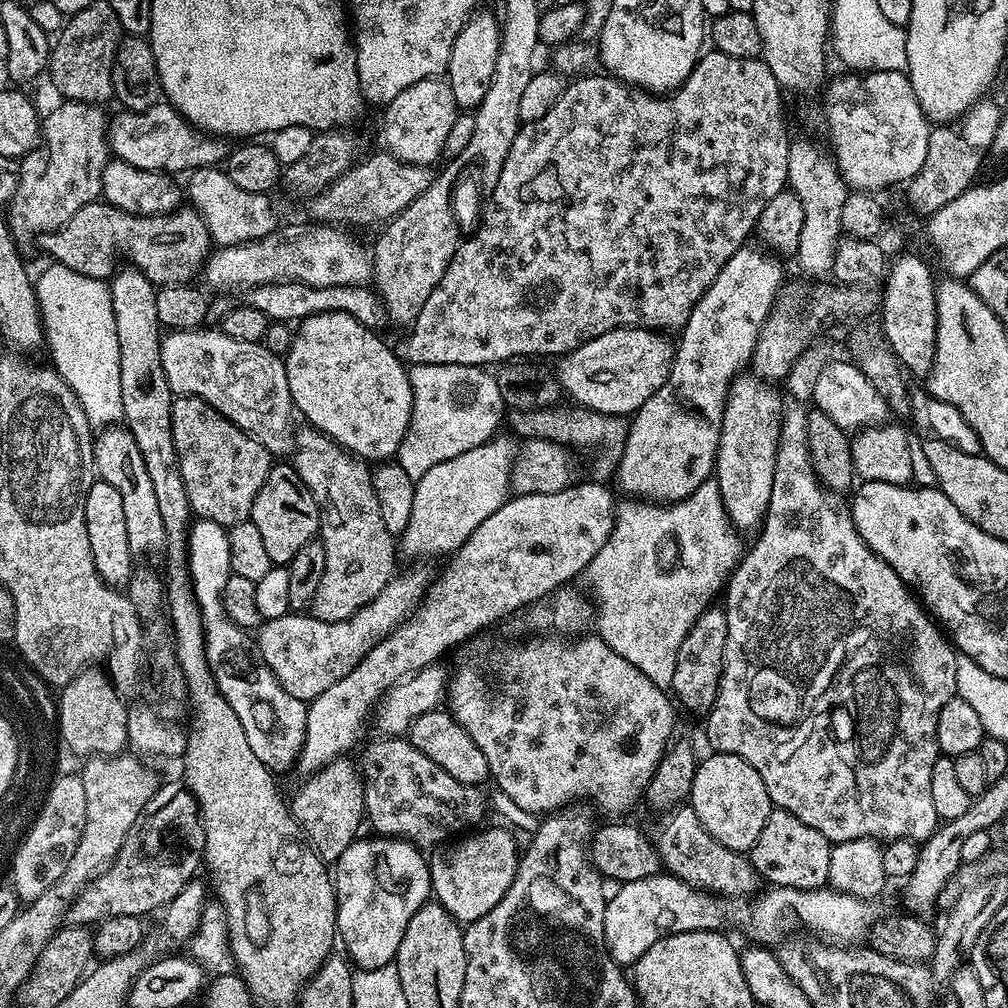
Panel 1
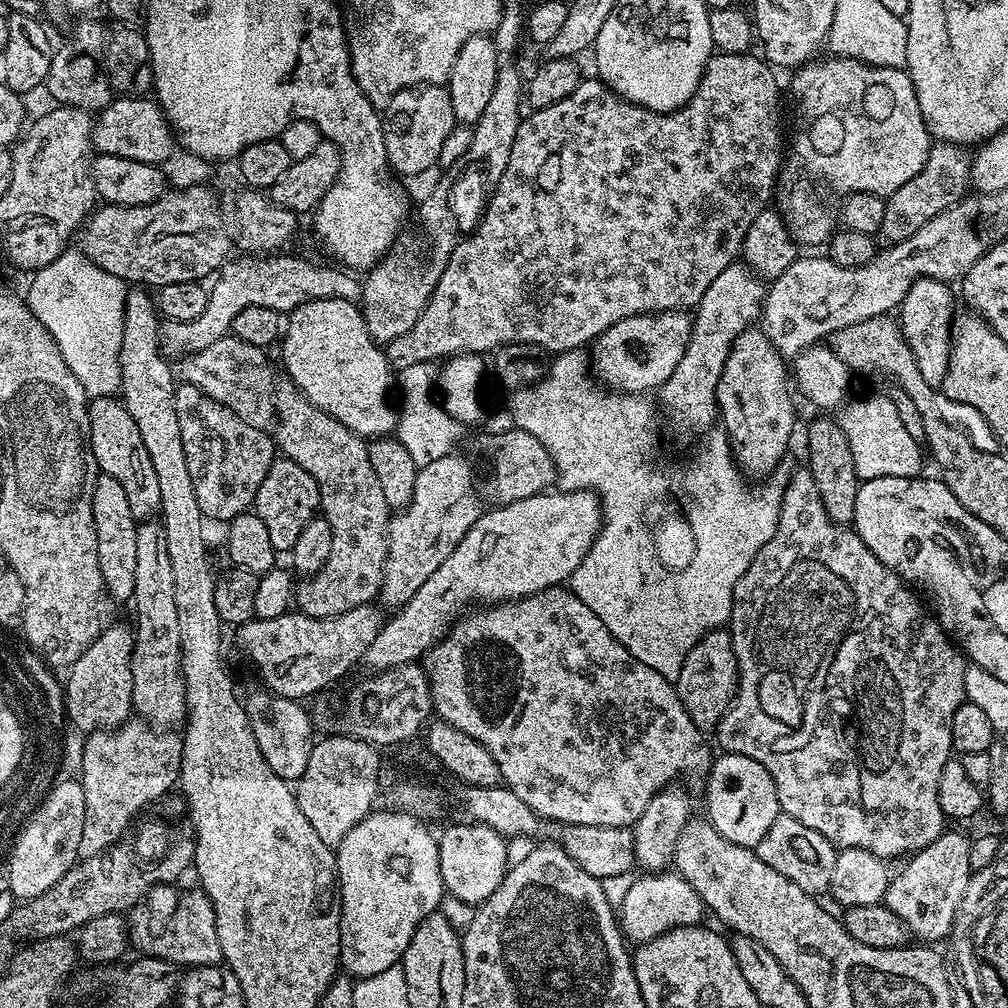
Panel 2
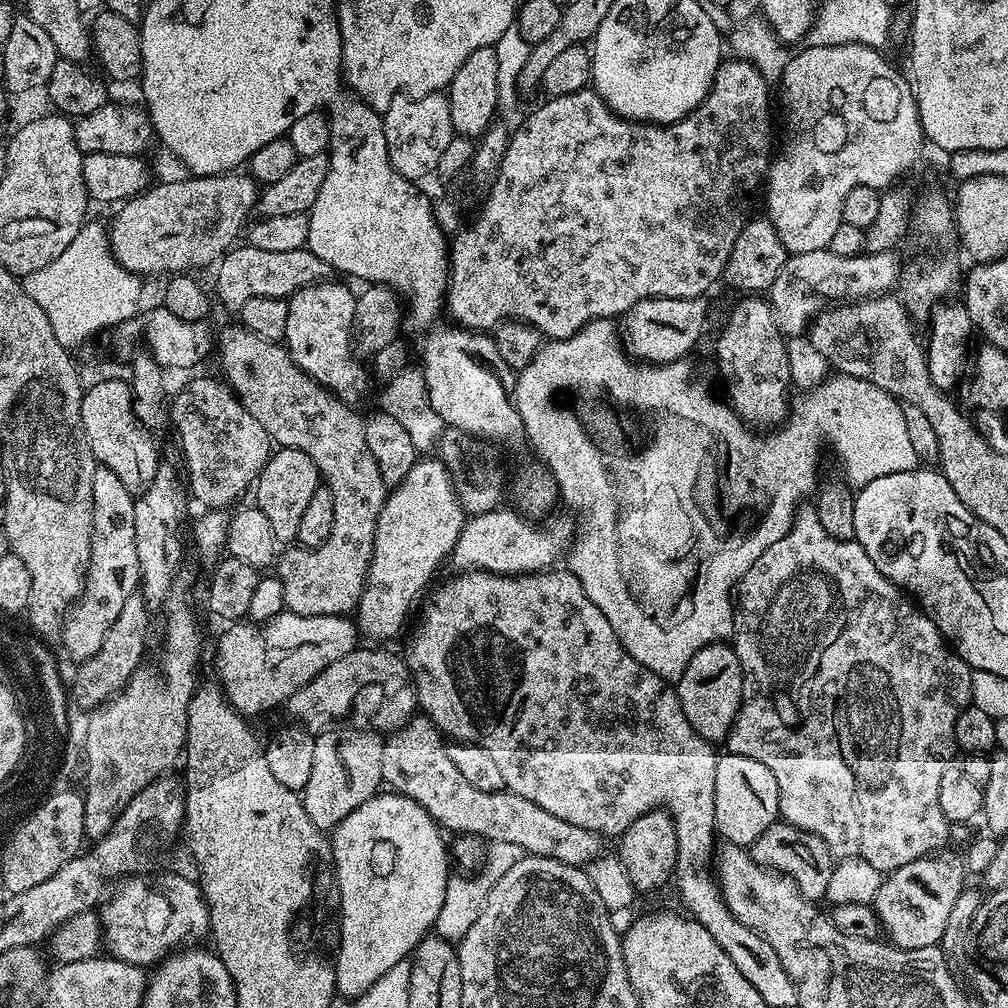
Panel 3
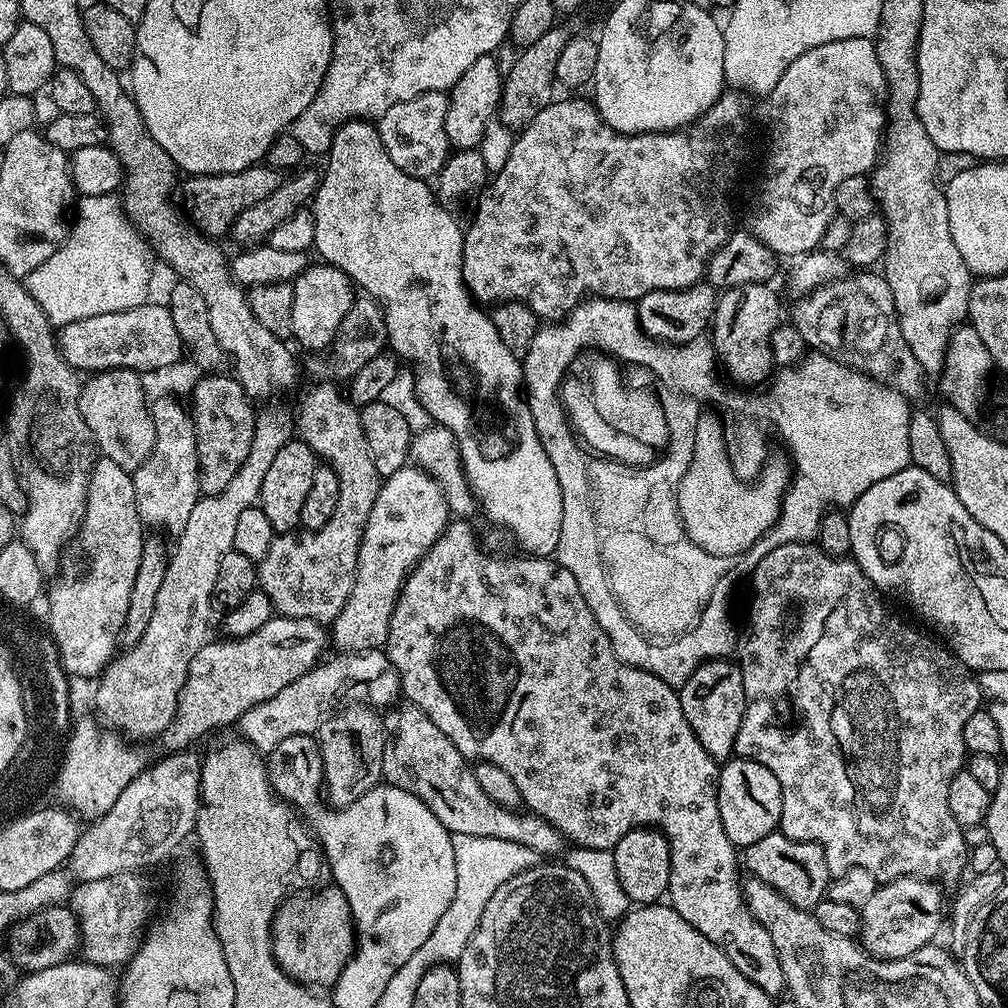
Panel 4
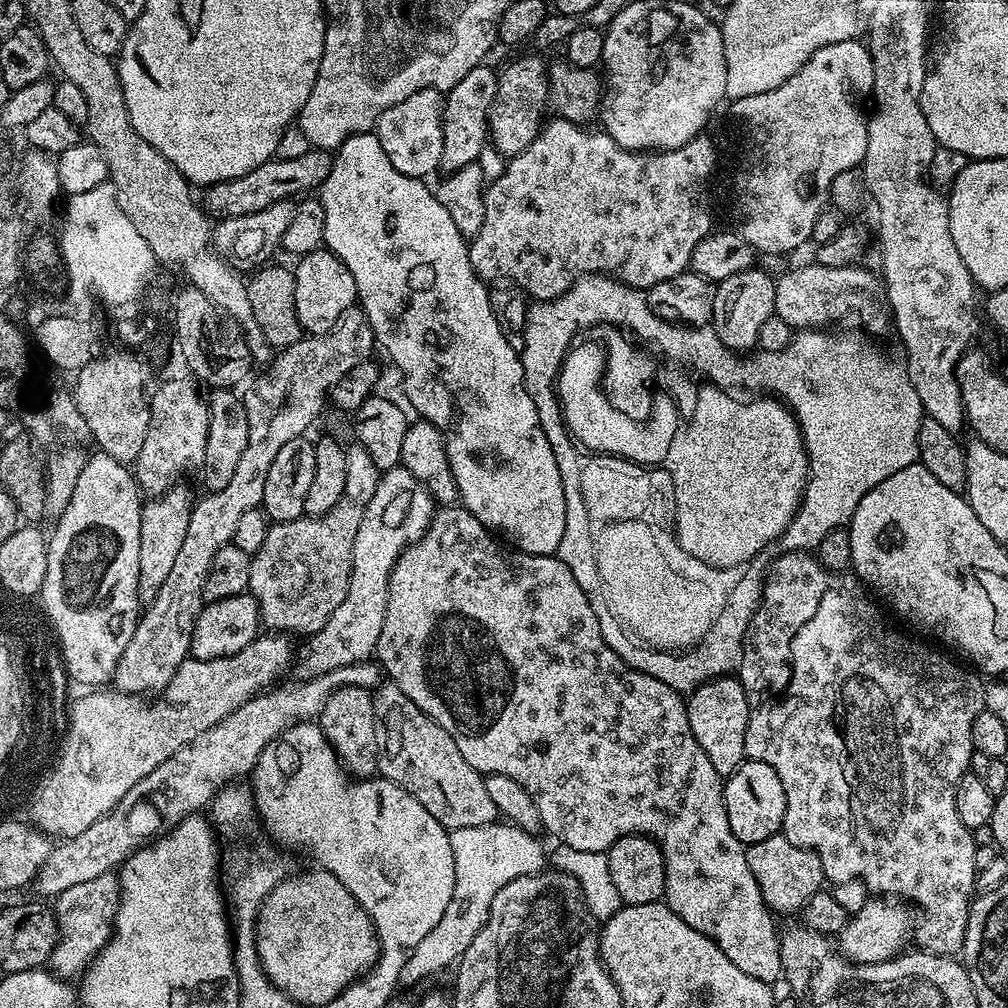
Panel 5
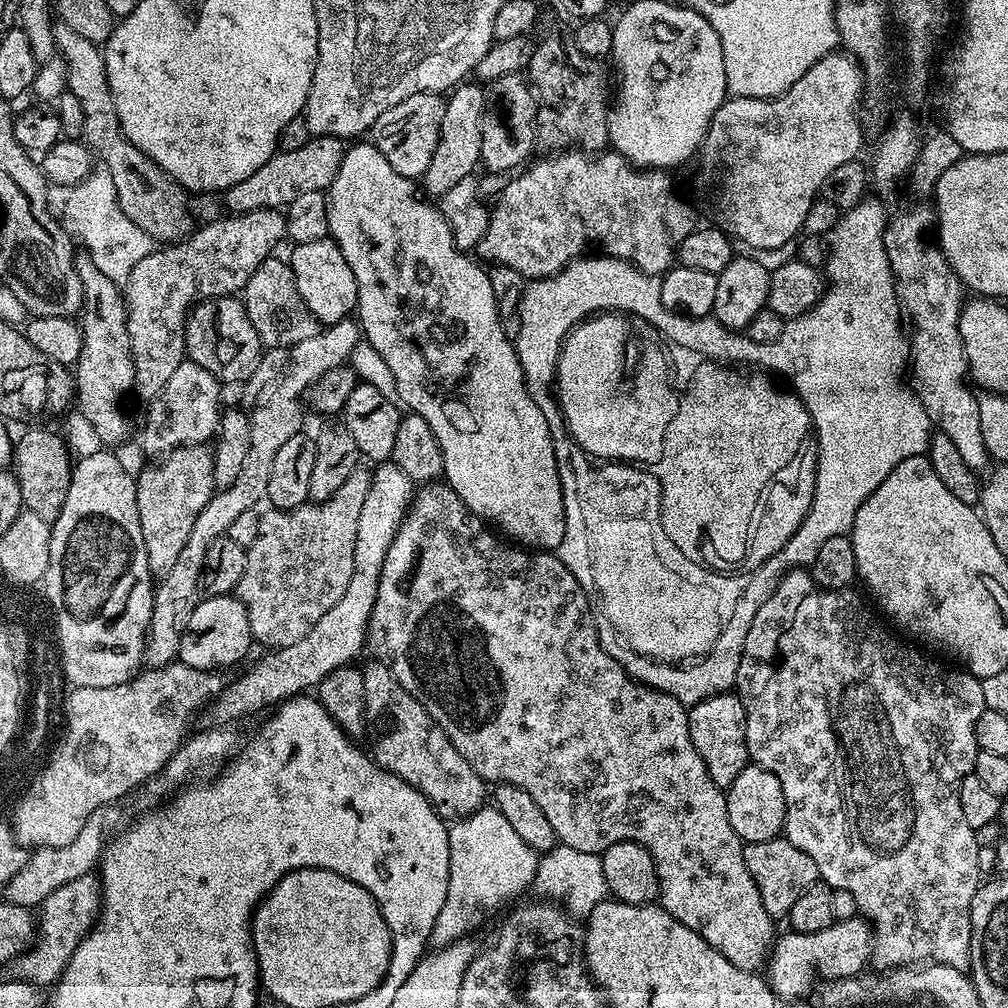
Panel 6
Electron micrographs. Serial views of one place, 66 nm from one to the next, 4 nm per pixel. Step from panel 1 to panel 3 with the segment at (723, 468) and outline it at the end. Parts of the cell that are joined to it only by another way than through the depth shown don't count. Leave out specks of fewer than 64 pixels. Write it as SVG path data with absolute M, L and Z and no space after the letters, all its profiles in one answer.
M748 294L732 308L716 342L716 364L728 391L727 403L748 428L772 430L784 423L790 411L788 346L783 332L776 329L767 299Z

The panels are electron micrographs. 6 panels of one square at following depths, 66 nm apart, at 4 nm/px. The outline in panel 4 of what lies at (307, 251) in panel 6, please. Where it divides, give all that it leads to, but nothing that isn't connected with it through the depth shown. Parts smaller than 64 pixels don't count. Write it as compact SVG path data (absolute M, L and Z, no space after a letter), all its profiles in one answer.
M323 262L309 263L302 274L291 281L294 306L290 310L293 341L297 340L312 354L320 354L331 349L332 340L336 337L338 326L346 318L346 310L350 310L354 299L354 285L351 278L332 264Z

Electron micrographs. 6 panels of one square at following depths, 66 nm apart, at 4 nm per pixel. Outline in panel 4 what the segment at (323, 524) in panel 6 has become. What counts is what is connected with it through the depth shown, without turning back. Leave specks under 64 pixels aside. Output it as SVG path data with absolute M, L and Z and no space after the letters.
M316 382L313 385L313 388L300 400L294 428L299 439L309 444L317 457L323 458L332 468L339 471L338 510L334 510L334 518L330 518L330 522L326 522L326 526L322 526L316 532L297 530L273 535L270 550L266 550L266 558L258 561L258 588L266 594L266 598L270 598L273 613L290 618L316 620L328 626L338 618L342 606L346 606L346 600L350 598L350 590L354 586L356 577L362 534L366 530L366 520L370 518L370 510L374 510L374 498L378 498L382 477L374 466L374 458L370 458L370 446L366 446L366 438L362 434L360 408L353 404L341 389L339 392L336 389L339 387L335 383Z

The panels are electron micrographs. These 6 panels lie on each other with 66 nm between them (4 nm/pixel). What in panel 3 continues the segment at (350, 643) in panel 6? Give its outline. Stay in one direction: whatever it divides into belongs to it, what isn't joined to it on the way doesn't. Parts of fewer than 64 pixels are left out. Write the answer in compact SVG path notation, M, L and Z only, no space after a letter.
M438 458L432 460L417 459L416 465L406 474L401 484L395 485L385 495L382 514L378 514L378 526L374 530L372 561L368 567L368 580L360 595L360 601L354 613L354 623L361 637L369 636L369 641L384 642L394 635L408 616L412 603L420 591L429 587L428 579L436 572L440 563L447 561L452 548L458 542L461 530L464 529L466 513L460 508L456 497L456 488L452 478Z

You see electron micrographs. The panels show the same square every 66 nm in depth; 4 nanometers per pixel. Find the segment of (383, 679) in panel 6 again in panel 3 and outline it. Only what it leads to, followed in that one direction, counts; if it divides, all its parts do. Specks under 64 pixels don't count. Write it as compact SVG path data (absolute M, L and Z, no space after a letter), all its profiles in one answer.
M423 714L413 716L385 739L382 754L382 781L391 791L408 796L422 805L441 829L449 833L452 831L453 834L479 837L484 842L511 842L513 846L522 846L522 850L527 855L545 856L563 864L577 866L588 865L592 860L600 858L605 851L603 849L606 844L605 837L599 836L597 832L586 830L582 826L570 826L570 822L562 822L562 818L542 810L542 806L534 806L530 798L522 798L507 790L503 792L478 790L478 786L466 782L466 778L462 778L462 770L458 770L458 766L450 762L448 744L440 729Z

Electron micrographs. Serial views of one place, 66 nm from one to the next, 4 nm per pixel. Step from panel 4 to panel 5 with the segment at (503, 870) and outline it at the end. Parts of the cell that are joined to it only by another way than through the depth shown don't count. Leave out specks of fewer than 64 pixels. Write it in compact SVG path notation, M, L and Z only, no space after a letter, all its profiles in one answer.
M507 822L486 826L462 826L449 831L448 841L454 854L454 894L438 926L426 934L428 944L466 944L474 942L478 930L486 926L494 896L510 882L535 872L545 871L544 848L531 832Z

